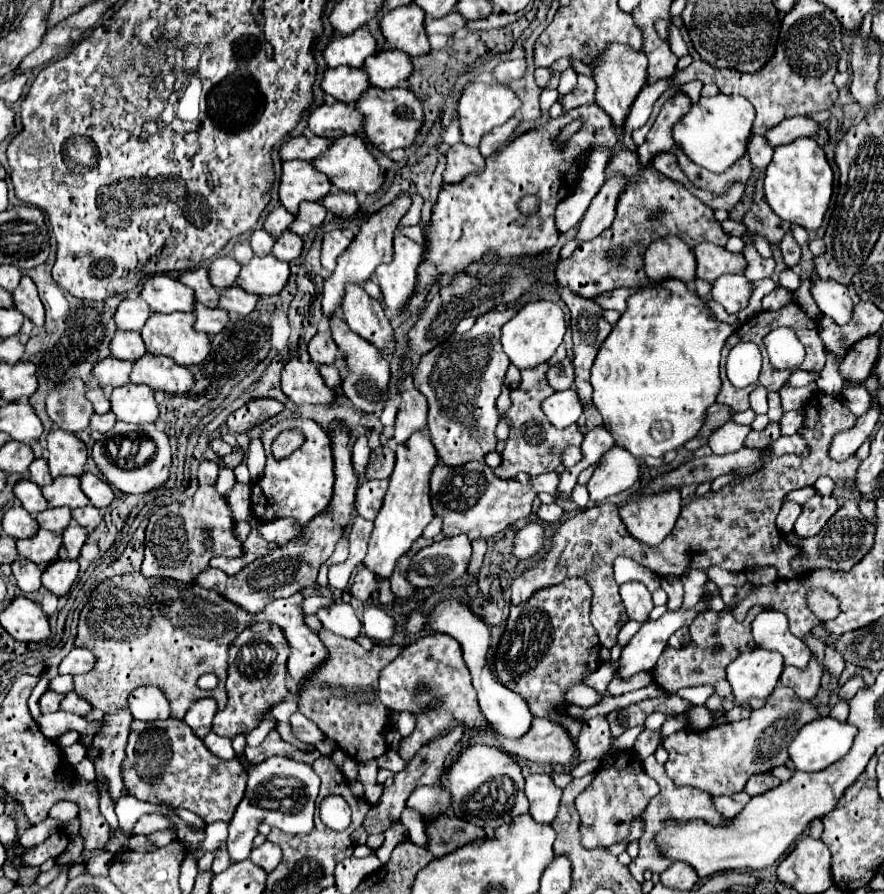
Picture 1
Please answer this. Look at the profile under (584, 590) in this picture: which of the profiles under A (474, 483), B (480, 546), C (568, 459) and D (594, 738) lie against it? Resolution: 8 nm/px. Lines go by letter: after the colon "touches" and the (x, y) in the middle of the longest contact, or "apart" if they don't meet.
A: apart
B: apart
C: apart
D: touches (580, 731)

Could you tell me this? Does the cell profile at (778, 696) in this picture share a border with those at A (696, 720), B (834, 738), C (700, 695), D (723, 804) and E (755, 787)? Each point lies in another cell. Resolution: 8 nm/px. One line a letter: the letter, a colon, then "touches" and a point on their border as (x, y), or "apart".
A: touches (697, 729)
B: touches (795, 736)
C: apart
D: touches (727, 795)
E: touches (754, 775)

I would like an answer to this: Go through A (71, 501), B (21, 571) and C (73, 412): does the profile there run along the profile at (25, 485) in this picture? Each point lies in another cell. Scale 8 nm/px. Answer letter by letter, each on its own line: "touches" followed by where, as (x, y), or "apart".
A: touches (44, 497)
B: apart
C: apart

